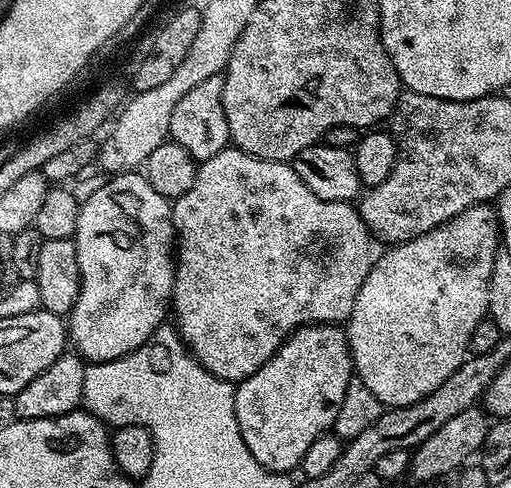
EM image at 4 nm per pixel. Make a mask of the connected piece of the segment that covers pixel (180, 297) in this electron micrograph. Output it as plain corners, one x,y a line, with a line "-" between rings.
228,147
215,158
200,161
195,174
195,182
191,182
191,190
177,200
172,201
173,231
175,233
175,267
173,269
173,295
171,297
171,312
177,321
175,327
181,336
181,341
189,353
196,358
215,378
223,378
230,382
240,382
255,370
259,370
279,350
279,346
296,328
304,328
306,324
335,324
348,321
351,310
355,306
355,298
359,294
359,286
371,274
371,266
379,252
378,241
367,230
360,211
349,202
331,202
311,194
295,174
292,163
284,160
264,160
255,158
243,150

